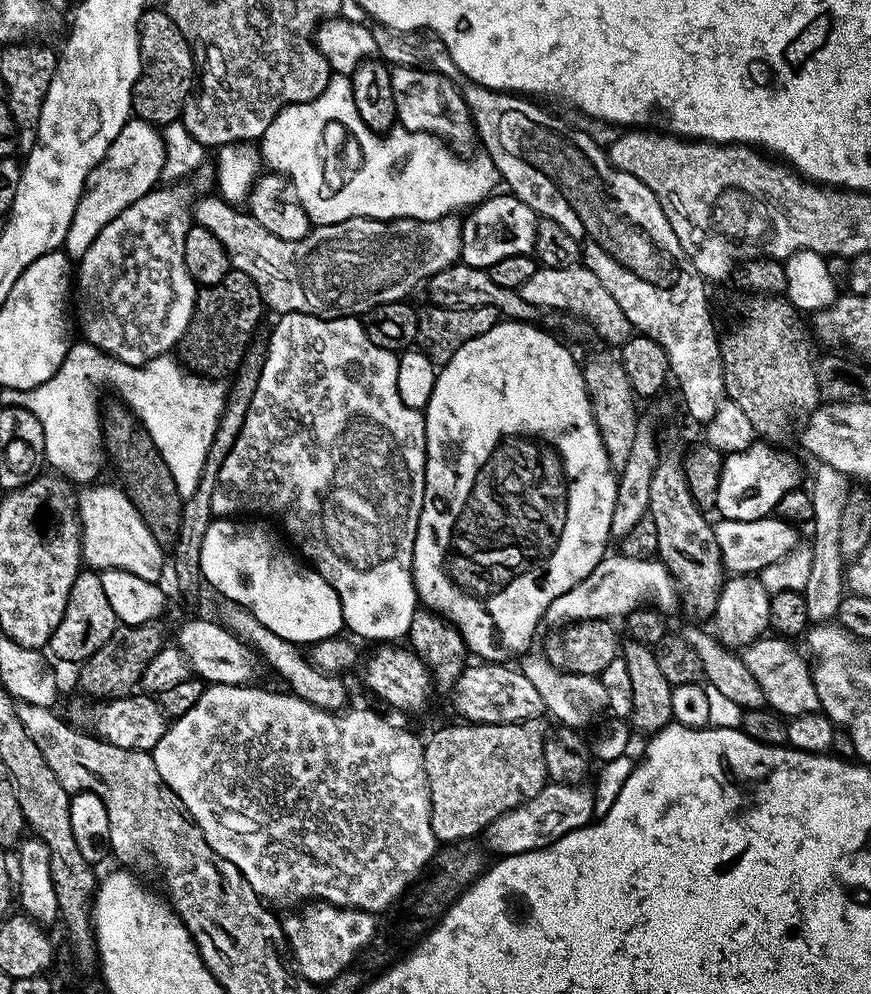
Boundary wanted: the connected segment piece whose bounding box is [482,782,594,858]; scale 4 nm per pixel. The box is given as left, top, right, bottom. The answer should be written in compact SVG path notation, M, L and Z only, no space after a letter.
M545 783L543 790L533 800L527 800L522 806L502 814L490 827L482 833L482 844L489 853L497 852L497 857L503 858L537 852L539 848L550 846L567 832L573 832L586 827L593 819L591 787L584 788L580 784Z

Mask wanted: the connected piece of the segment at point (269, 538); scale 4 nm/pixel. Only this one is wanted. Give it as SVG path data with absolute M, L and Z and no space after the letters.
M244 518L213 519L206 530L206 538L202 538L200 555L200 574L207 587L209 584L210 587L217 588L223 599L240 604L262 626L294 645L311 646L320 640L339 637L344 628L344 615L334 586L330 586L330 582L326 582L326 578L322 578L315 567L305 563L279 535L276 537L274 533L267 532L260 524L263 523L249 522Z

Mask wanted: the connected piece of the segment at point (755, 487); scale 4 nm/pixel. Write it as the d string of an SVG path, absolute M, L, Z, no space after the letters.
M753 442L748 449L730 452L724 457L722 476L718 482L715 511L726 520L760 520L775 513L782 494L801 483L800 472L792 460L779 456L768 442Z

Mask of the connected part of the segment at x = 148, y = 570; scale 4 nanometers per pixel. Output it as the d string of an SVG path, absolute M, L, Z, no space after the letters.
M100 483L85 487L78 496L83 563L93 570L121 568L138 578L146 578L146 582L157 583L164 568L166 572L165 549L140 517L140 511L134 507L128 493L121 487L111 488L108 484Z

